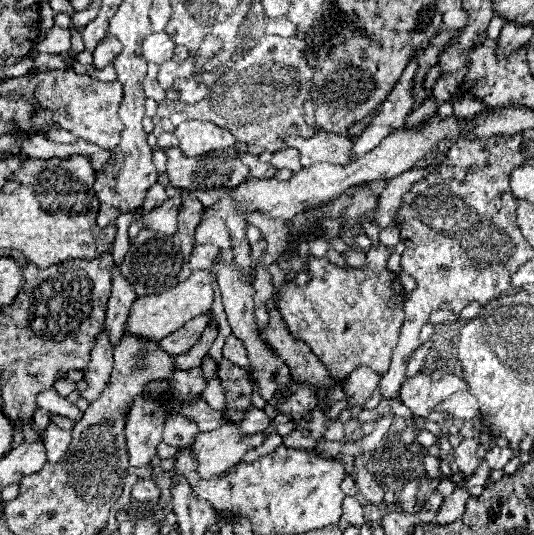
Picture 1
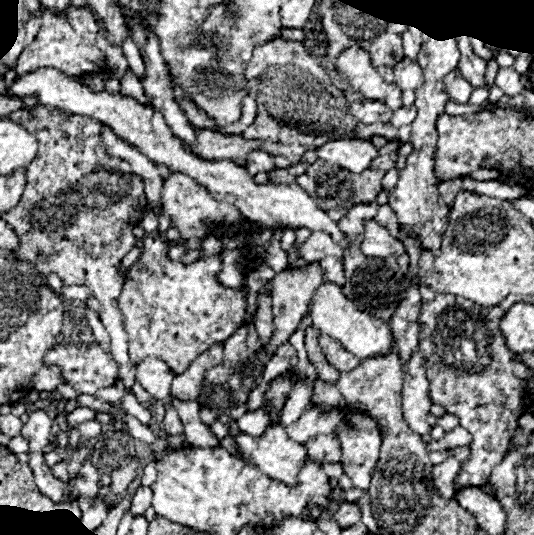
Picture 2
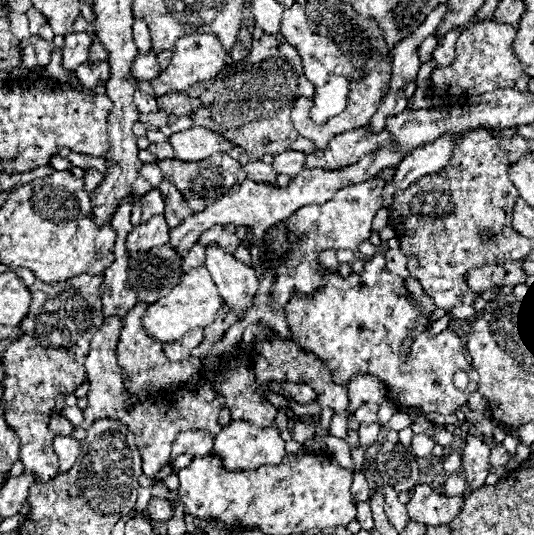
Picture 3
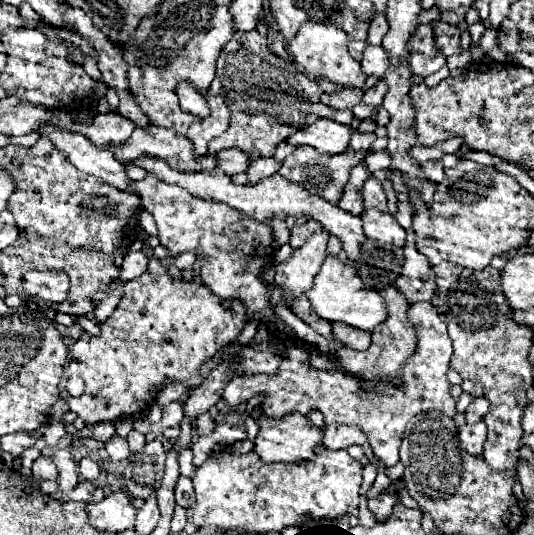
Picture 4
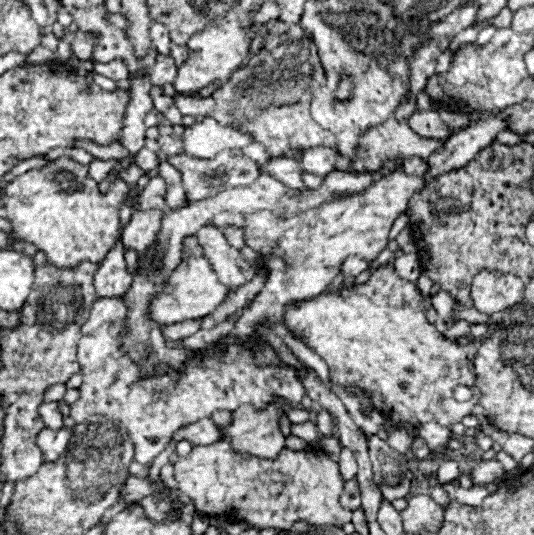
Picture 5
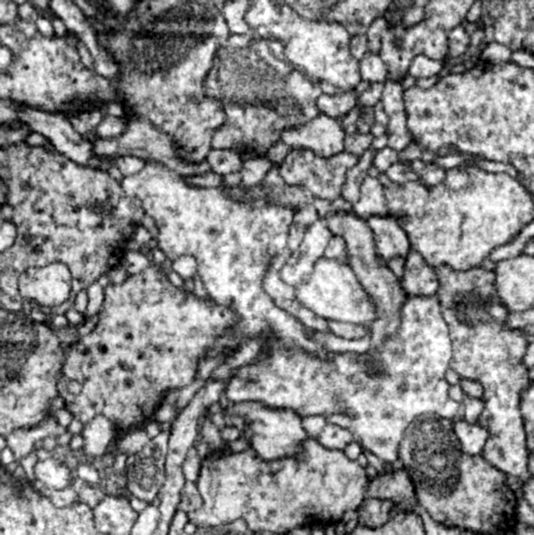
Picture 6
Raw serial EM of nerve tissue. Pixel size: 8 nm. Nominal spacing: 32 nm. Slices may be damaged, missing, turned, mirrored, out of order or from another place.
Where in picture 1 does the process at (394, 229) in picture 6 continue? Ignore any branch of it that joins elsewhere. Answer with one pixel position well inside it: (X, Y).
(163, 220)

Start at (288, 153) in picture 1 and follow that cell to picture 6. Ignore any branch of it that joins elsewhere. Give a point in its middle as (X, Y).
(222, 162)

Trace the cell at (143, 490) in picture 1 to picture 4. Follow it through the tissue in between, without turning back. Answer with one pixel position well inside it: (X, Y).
(381, 506)

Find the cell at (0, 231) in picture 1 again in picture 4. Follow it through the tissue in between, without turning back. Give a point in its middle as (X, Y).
(476, 213)

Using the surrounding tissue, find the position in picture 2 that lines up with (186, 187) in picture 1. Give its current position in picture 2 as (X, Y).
(358, 205)

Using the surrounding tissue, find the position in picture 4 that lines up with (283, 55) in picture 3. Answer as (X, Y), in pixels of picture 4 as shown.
(236, 53)

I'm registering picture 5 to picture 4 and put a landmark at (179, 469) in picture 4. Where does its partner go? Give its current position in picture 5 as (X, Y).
(357, 469)

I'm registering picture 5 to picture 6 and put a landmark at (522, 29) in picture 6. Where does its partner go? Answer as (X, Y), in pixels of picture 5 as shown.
(15, 31)

